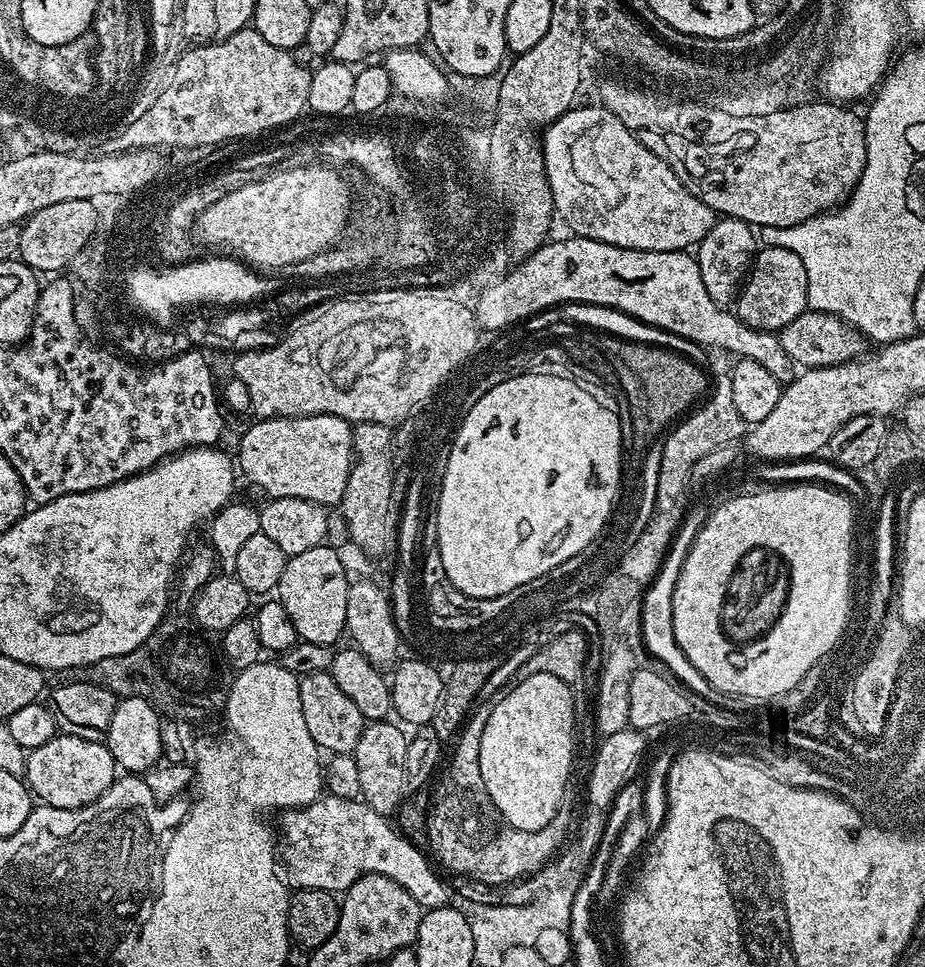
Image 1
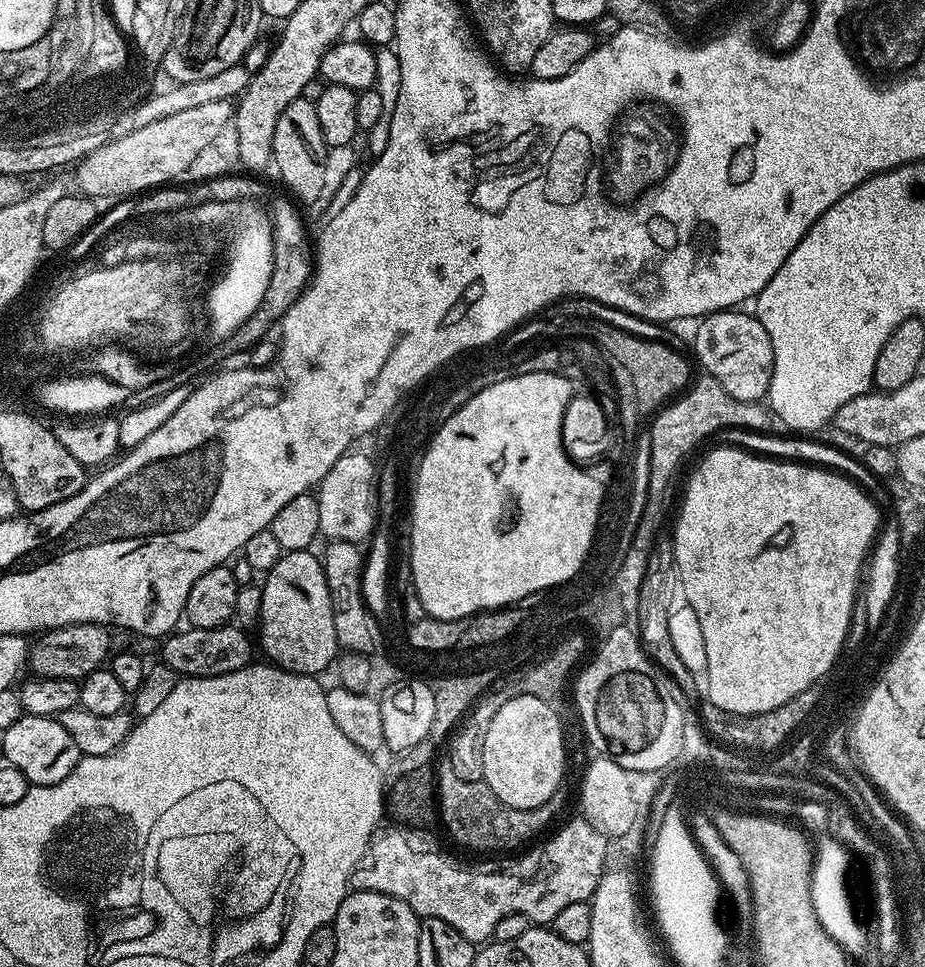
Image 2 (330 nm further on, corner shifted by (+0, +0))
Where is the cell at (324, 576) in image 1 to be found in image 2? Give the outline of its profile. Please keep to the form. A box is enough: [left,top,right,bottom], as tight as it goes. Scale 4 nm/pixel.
[258,551,338,676]

